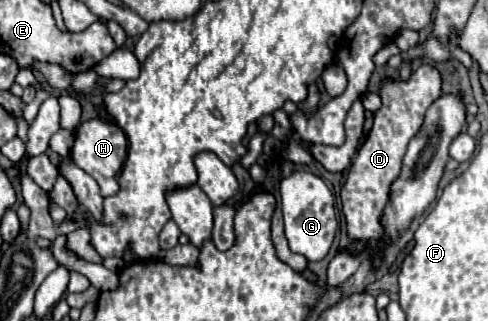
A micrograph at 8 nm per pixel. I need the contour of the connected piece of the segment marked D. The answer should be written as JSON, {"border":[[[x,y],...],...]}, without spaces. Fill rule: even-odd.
{"border":[[[421,64],[409,80],[385,78],[379,84],[381,108],[373,114],[373,128],[359,148],[347,172],[345,186],[341,188],[343,214],[347,222],[347,236],[351,240],[375,240],[385,232],[383,210],[389,202],[391,184],[401,174],[401,162],[407,152],[409,140],[419,132],[425,110],[441,96],[441,76],[431,64]]]}

